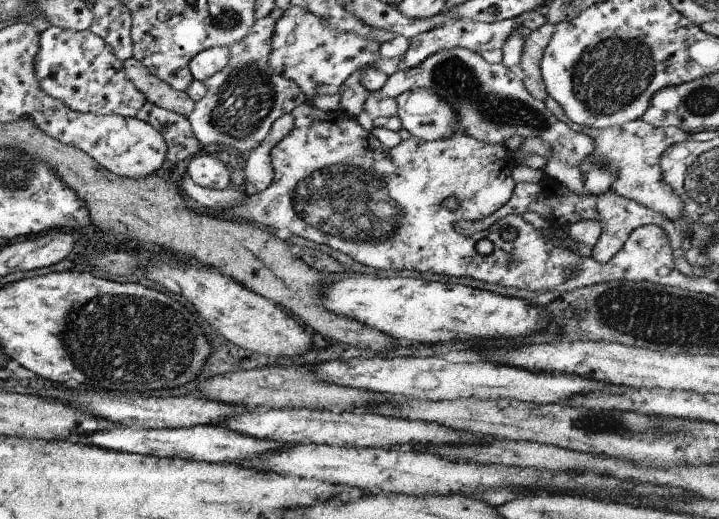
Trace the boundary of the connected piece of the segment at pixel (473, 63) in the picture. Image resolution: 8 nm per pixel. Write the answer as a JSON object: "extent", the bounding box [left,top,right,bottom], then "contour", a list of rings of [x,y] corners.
{"extent":[380,48,593,196],"contour":[[[466,48],[444,49],[428,56],[422,64],[418,64],[410,70],[398,71],[389,76],[385,86],[380,90],[380,94],[386,98],[395,99],[404,91],[420,88],[433,89],[434,94],[438,94],[442,100],[446,100],[452,106],[452,110],[458,116],[458,130],[454,133],[466,134],[466,136],[470,136],[474,140],[482,140],[486,144],[505,144],[510,136],[516,136],[516,134],[524,139],[540,138],[542,142],[548,144],[552,151],[543,172],[558,183],[564,184],[570,192],[574,192],[578,196],[588,194],[579,167],[584,158],[593,152],[593,141],[588,136],[572,130],[570,125],[557,120],[553,109],[546,107],[544,101],[533,98],[524,87],[522,76],[518,71],[506,68],[503,63],[490,64],[480,54],[466,50]]]}

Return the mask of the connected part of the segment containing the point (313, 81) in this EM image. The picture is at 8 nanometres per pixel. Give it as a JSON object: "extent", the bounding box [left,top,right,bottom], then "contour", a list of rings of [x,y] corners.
{"extent":[268,5,381,98],"contour":[[[292,5],[275,24],[268,64],[276,74],[296,82],[306,98],[324,96],[338,93],[352,72],[372,66],[381,58],[380,46],[380,42],[376,42],[372,36],[362,38],[352,32],[338,32],[330,28],[326,20],[314,16],[310,10]]]}

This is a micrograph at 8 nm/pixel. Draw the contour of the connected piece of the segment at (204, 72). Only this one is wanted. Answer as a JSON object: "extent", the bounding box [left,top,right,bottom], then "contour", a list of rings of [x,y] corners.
{"extent":[189,46,230,82],"contour":[[[216,46],[199,52],[189,62],[189,70],[193,80],[204,82],[210,76],[218,74],[226,64],[230,62],[230,48],[228,46]]]}

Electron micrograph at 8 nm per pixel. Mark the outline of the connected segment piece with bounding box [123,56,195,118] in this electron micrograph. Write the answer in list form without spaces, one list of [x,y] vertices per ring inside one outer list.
[[[133,56],[123,62],[126,76],[130,82],[146,96],[146,101],[188,118],[194,110],[195,101],[187,92],[175,91],[166,82],[154,76],[139,60]]]

